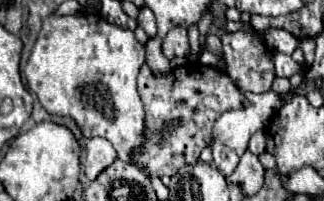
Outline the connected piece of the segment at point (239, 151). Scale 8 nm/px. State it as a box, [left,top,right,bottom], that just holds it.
[211,89,285,176]

